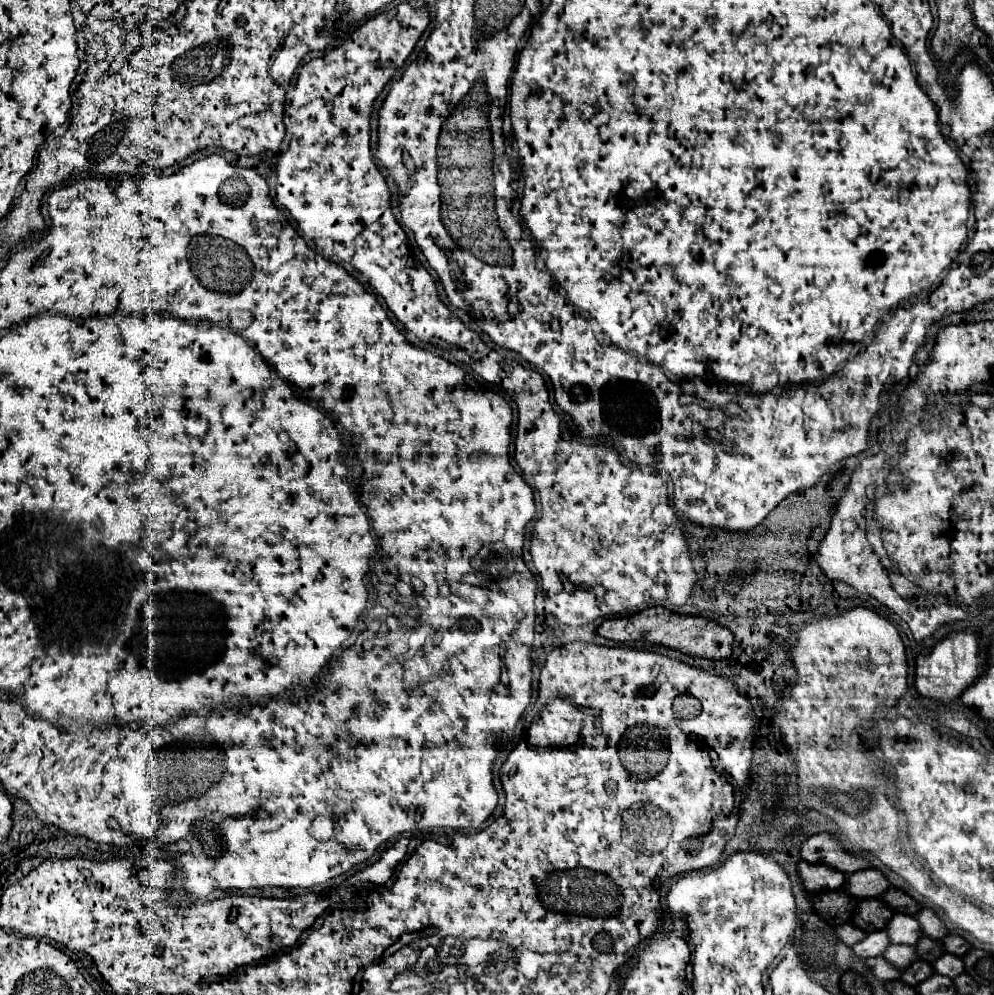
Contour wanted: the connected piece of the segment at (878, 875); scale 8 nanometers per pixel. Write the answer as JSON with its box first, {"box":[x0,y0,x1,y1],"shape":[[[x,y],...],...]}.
{"box":[846,868,888,898],"shape":[[[876,868],[858,870],[846,878],[846,888],[856,898],[878,898],[888,890],[888,886],[888,878]]]}

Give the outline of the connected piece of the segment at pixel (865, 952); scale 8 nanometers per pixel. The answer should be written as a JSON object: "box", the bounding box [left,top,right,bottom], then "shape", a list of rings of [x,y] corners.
{"box":[854,930,890,958],"shape":[[[878,930],[878,932],[868,934],[862,942],[854,944],[854,952],[856,952],[856,956],[860,956],[860,958],[882,956],[888,946],[890,946],[890,940],[888,940],[886,932],[884,932],[884,930]]]}

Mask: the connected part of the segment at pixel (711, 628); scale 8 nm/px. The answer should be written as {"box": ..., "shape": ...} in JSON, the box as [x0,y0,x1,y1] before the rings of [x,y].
{"box":[598,608,734,658],"shape":[[[646,608],[634,616],[628,618],[618,618],[618,620],[606,620],[600,628],[598,634],[616,642],[630,642],[630,640],[648,640],[656,644],[664,644],[668,648],[682,650],[686,654],[702,656],[702,658],[728,658],[732,656],[732,644],[734,644],[734,634],[720,626],[714,620],[698,618],[698,616],[682,616],[676,614],[668,608]]]}

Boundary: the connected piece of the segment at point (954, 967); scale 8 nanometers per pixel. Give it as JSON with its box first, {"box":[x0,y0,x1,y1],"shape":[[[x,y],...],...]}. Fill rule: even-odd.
{"box":[934,954,964,978],"shape":[[[944,954],[942,958],[938,958],[938,960],[936,960],[934,970],[936,970],[938,974],[942,974],[942,976],[956,978],[956,976],[960,976],[960,974],[964,972],[964,962],[962,962],[962,958],[958,958],[958,956]]]}

